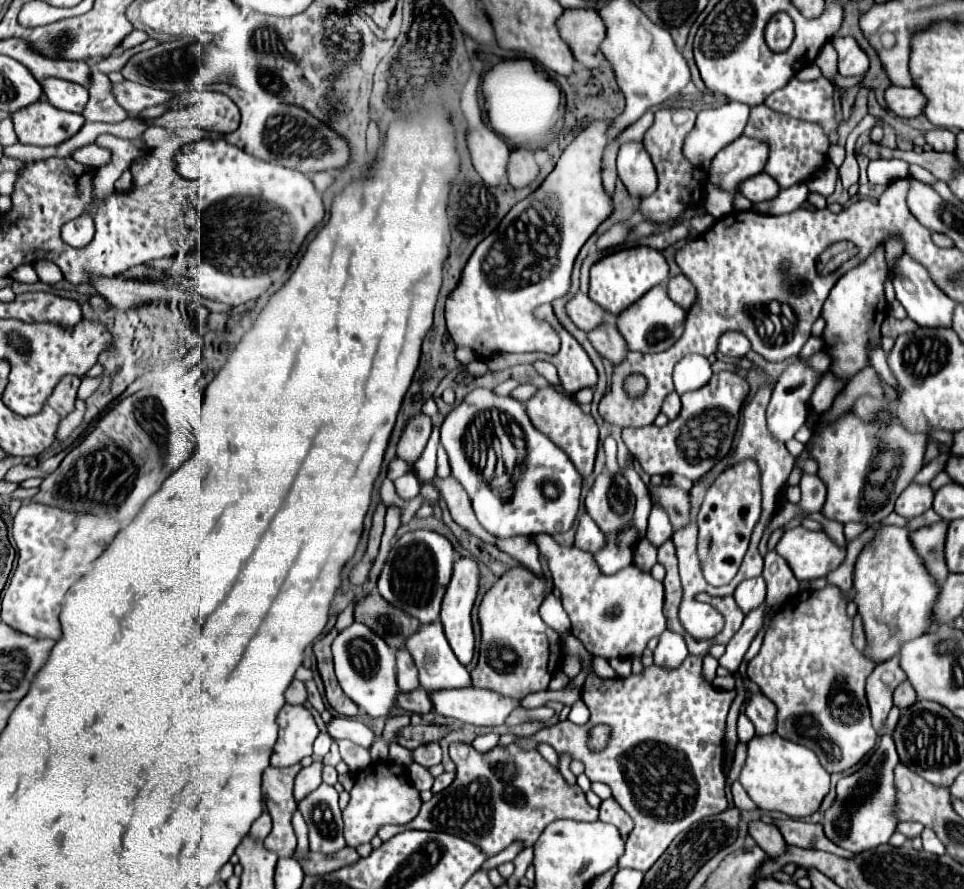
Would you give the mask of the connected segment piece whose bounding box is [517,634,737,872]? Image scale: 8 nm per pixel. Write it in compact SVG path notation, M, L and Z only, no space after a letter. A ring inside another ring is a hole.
M573 634L561 636L561 650L565 656L577 656L587 672L581 698L591 710L591 718L583 726L559 722L531 738L521 738L517 744L529 750L537 748L539 742L547 742L557 754L569 752L573 760L581 760L591 782L607 784L613 790L613 798L635 822L619 868L647 872L679 832L727 808L723 734L725 718L737 692L719 690L707 682L701 672L703 660L697 656L687 656L675 670L649 666L639 676L605 680L591 672L595 656ZM595 724L611 728L611 740L603 750L589 750L587 746L589 730Z

